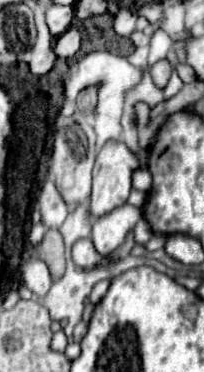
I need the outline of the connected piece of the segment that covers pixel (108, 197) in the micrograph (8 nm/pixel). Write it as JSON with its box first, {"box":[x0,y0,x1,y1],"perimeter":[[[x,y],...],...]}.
{"box":[91,141,147,217],"perimeter":[[[107,141],[103,145],[103,149],[97,155],[95,161],[95,169],[93,169],[93,193],[91,193],[91,213],[95,217],[101,217],[105,213],[109,213],[111,209],[119,207],[121,203],[127,201],[129,193],[131,193],[131,175],[137,169],[145,169],[147,167],[147,149],[141,151],[131,151],[125,143],[121,141]]]}

